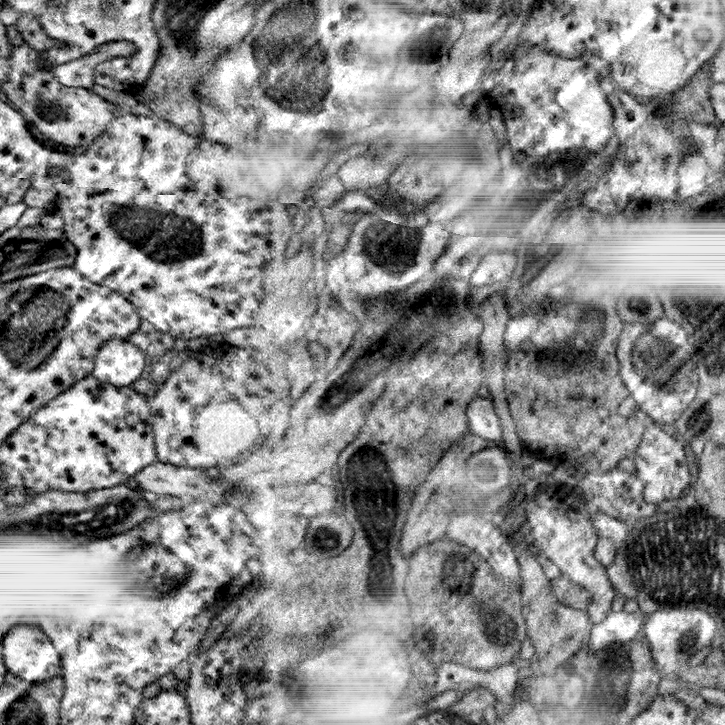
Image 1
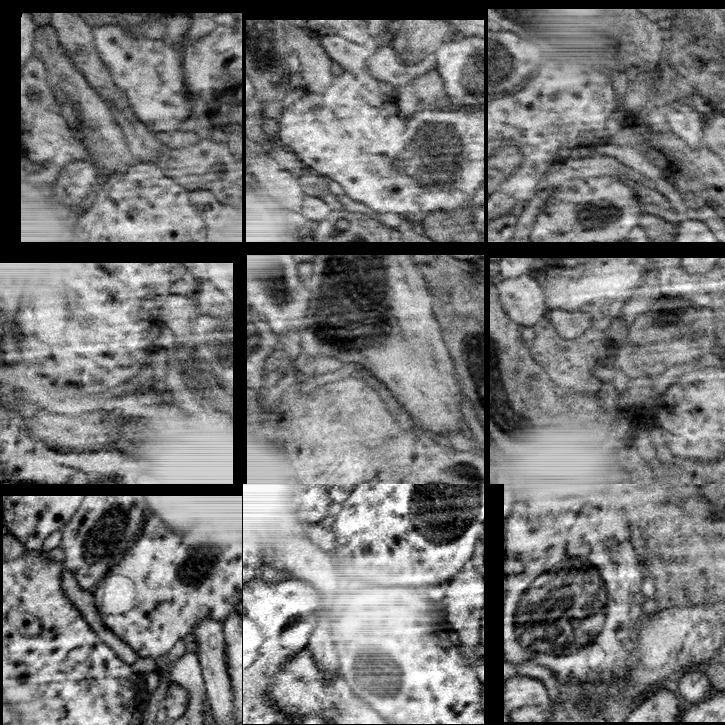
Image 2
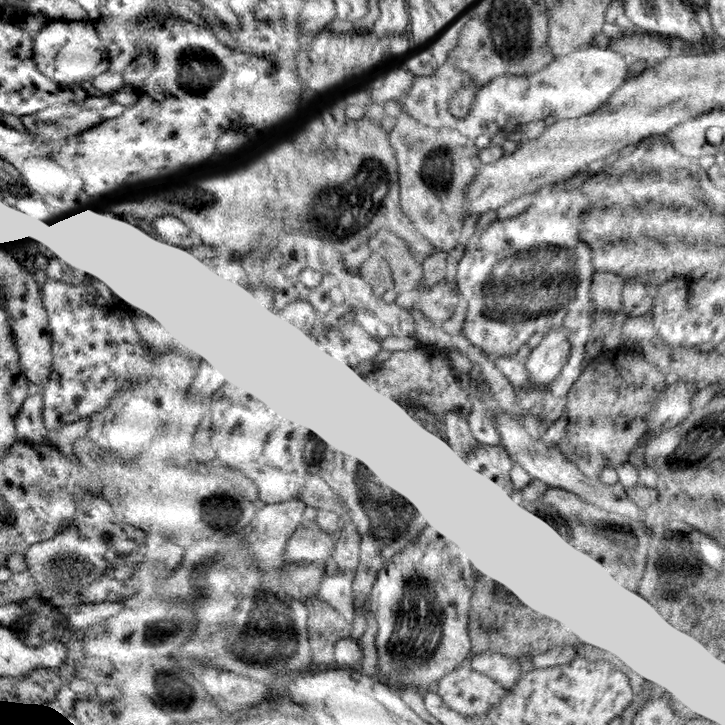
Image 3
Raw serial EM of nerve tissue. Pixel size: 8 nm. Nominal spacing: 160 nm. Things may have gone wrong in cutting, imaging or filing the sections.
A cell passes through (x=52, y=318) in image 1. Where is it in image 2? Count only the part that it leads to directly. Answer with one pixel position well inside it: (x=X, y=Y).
(x=300, y=689)

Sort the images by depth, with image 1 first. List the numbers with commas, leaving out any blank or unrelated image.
1, 2, 3

